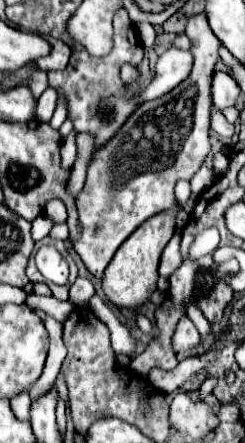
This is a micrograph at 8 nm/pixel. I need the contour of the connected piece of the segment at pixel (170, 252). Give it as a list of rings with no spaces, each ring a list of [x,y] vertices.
[[[176,232],[171,240],[169,240],[169,244],[165,246],[165,252],[161,256],[161,266],[159,266],[159,274],[163,278],[169,278],[181,266],[181,262],[183,262],[180,253],[180,240],[181,233]]]

